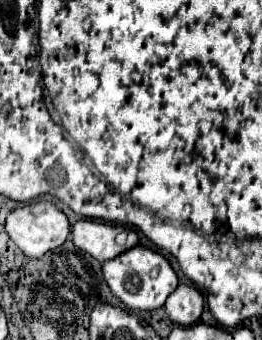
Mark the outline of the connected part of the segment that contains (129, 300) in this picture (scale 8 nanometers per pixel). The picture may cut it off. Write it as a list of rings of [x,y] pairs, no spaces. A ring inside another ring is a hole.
[[[135,246],[127,252],[123,252],[121,256],[113,258],[113,260],[107,260],[103,262],[103,276],[105,276],[105,282],[109,284],[111,292],[131,310],[155,310],[155,308],[161,308],[167,300],[167,296],[179,286],[179,278],[173,270],[173,266],[169,264],[169,260],[151,250],[151,248],[145,248],[145,246]],[[153,268],[161,268],[161,274],[151,278],[151,270]]]

